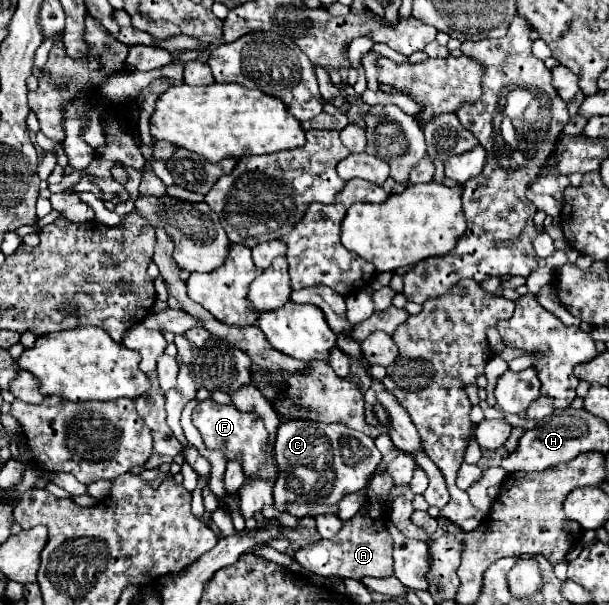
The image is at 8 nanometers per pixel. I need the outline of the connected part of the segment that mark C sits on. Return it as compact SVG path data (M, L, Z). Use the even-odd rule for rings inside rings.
M283 422L275 440L275 462L279 468L273 496L275 506L285 510L285 504L337 504L343 496L363 490L369 478L381 464L381 452L375 442L357 430L347 430L343 424L321 424L321 422ZM321 462L321 476L317 476Z

